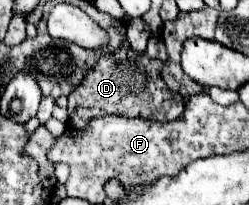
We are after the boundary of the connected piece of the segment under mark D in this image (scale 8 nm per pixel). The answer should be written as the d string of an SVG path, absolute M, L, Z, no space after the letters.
M127 41L121 49L103 53L99 65L95 65L95 69L81 81L79 89L69 97L69 125L81 129L93 117L105 115L141 117L157 123L179 119L185 111L185 101L161 81L161 69L161 61L149 59L147 53L135 53Z

